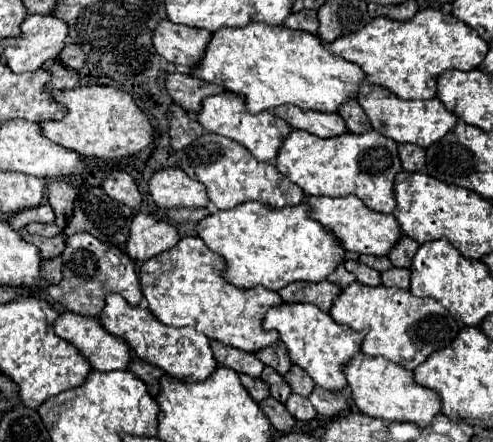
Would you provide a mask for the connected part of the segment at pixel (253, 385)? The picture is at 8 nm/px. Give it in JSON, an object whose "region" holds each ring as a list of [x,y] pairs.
{"region":[[[241,374],[241,384],[247,388],[247,392],[251,394],[251,398],[255,402],[261,402],[261,400],[265,400],[269,396],[267,384],[261,378],[247,378],[247,374]]]}

